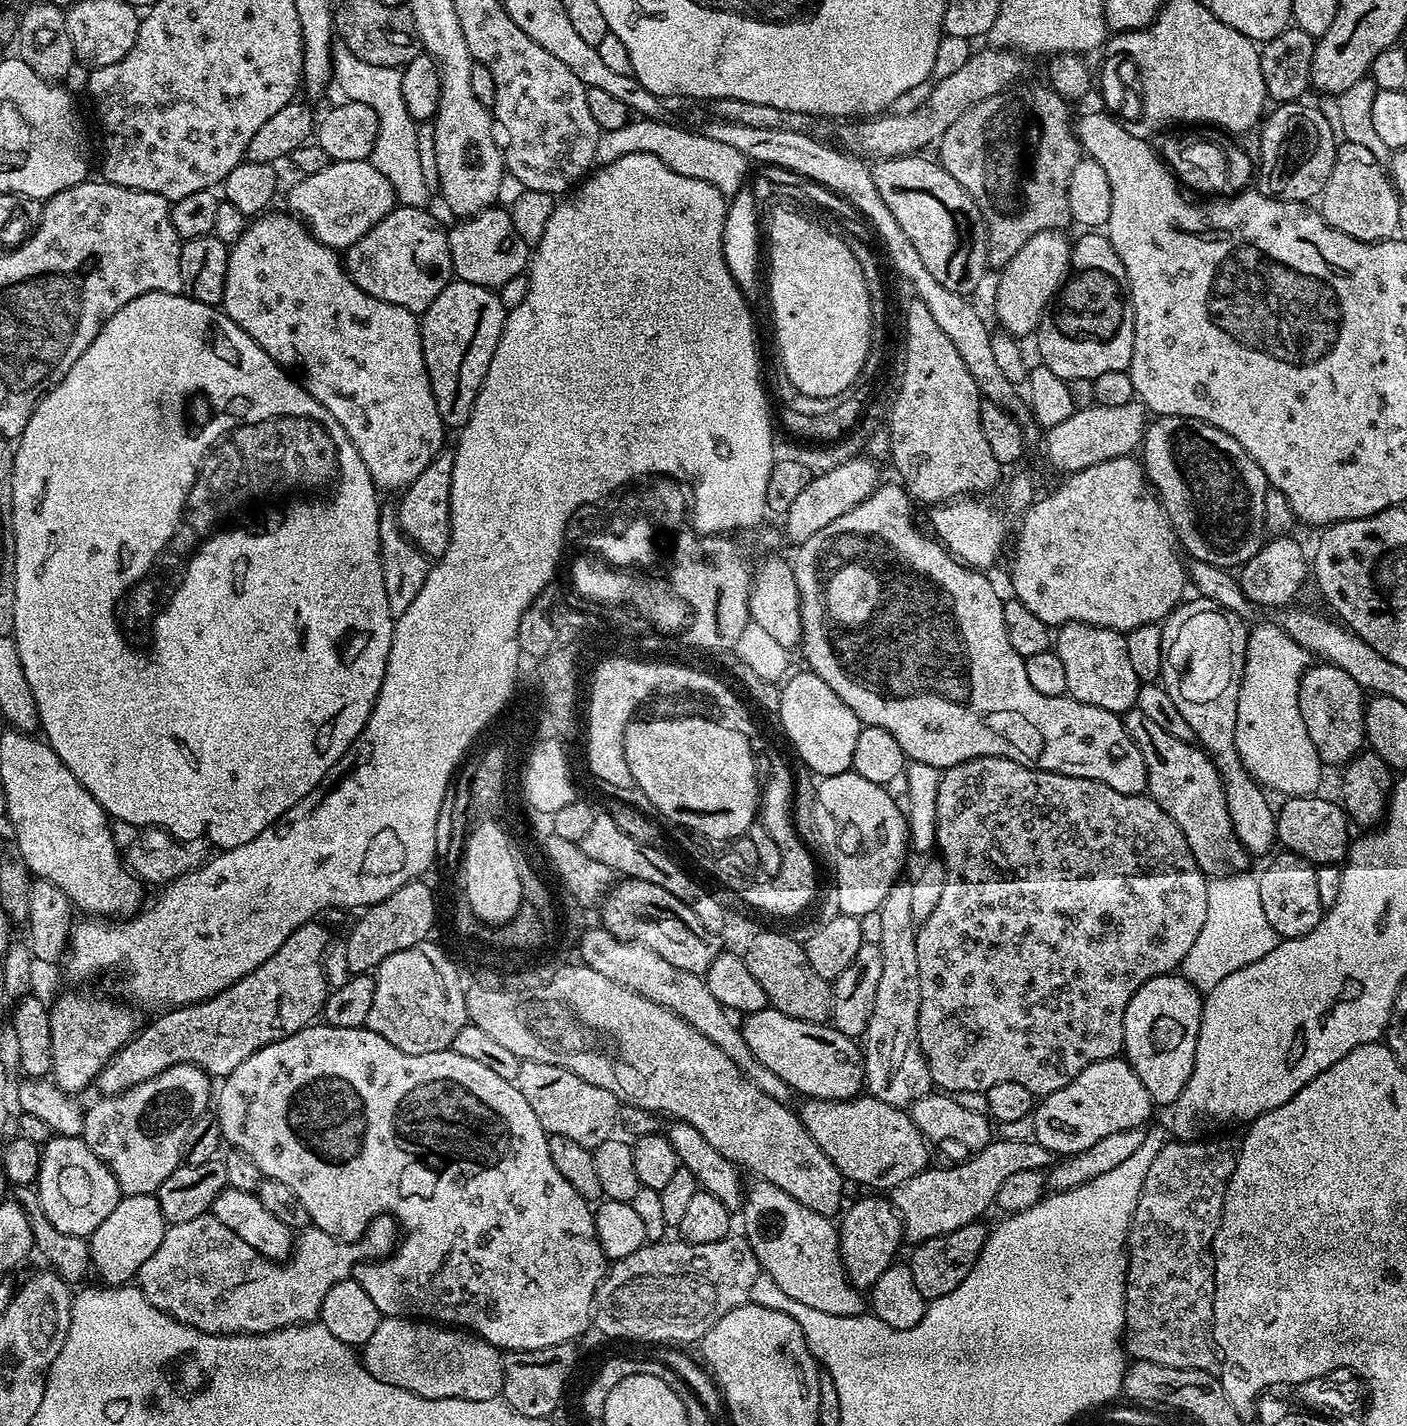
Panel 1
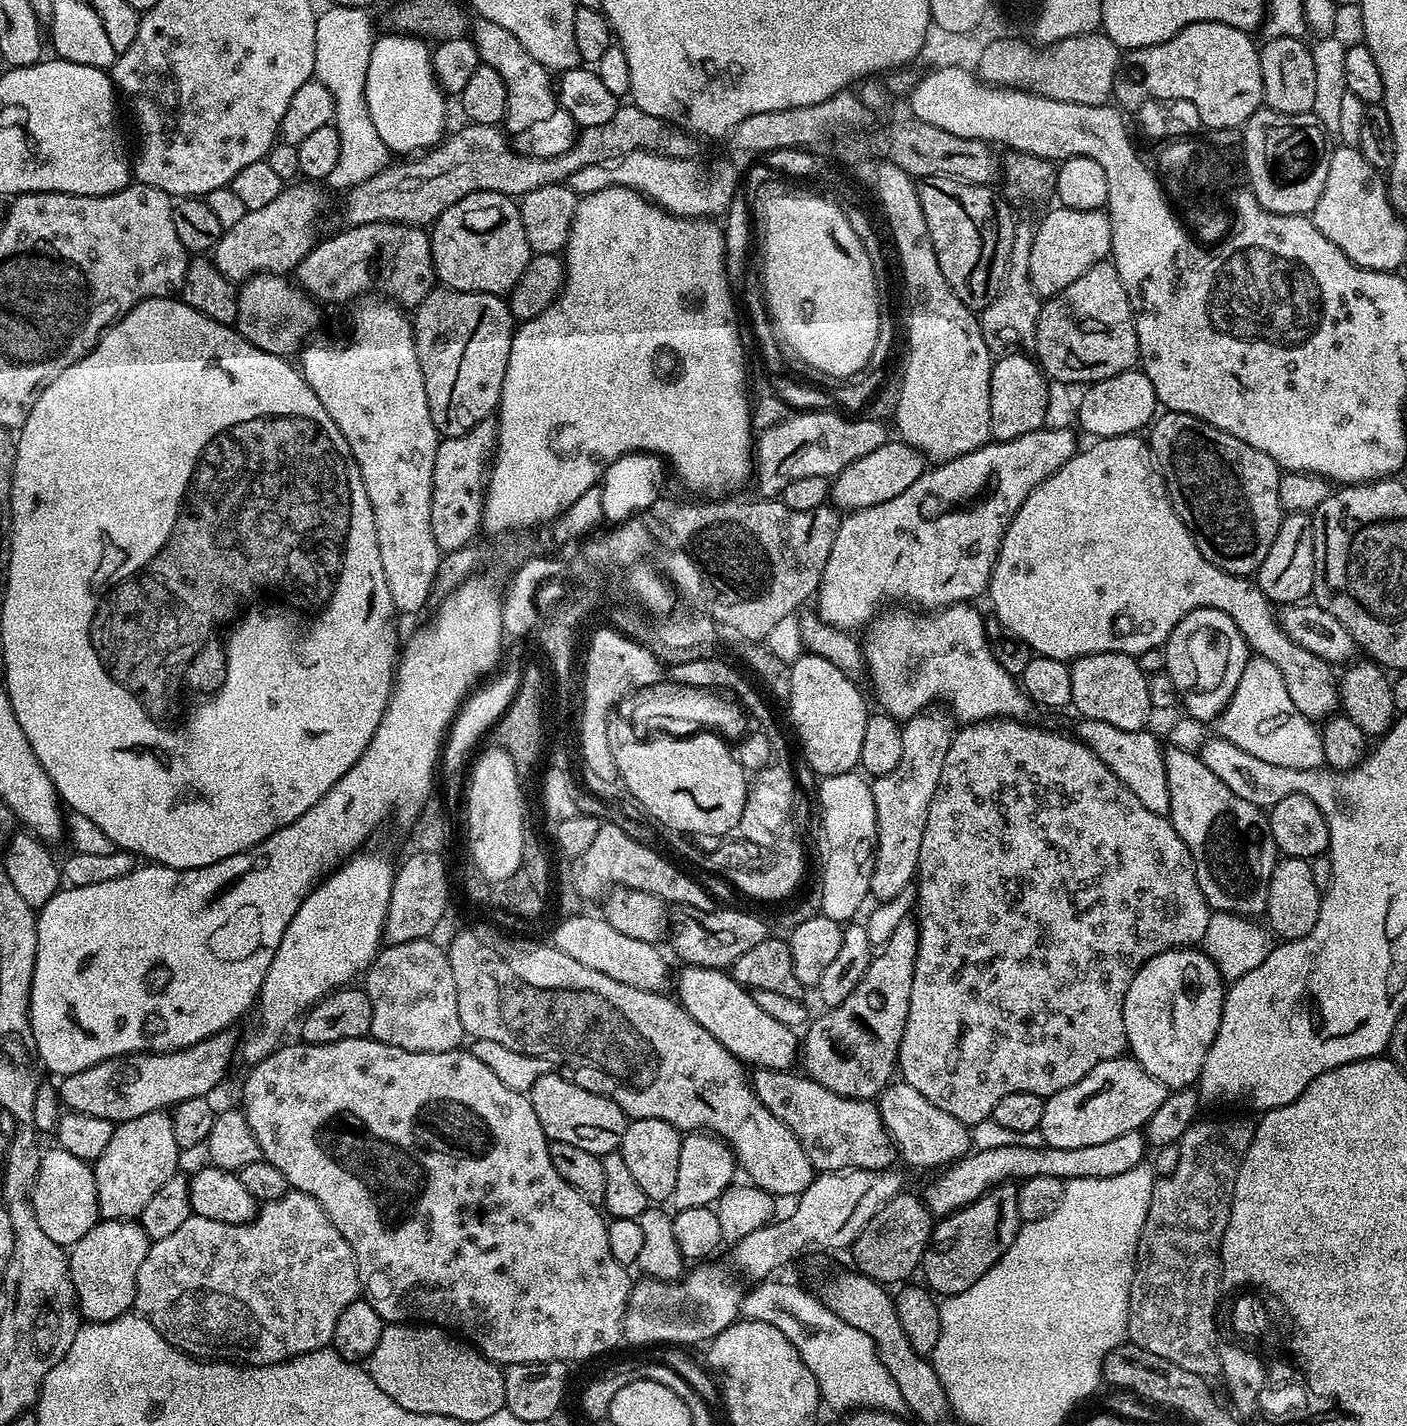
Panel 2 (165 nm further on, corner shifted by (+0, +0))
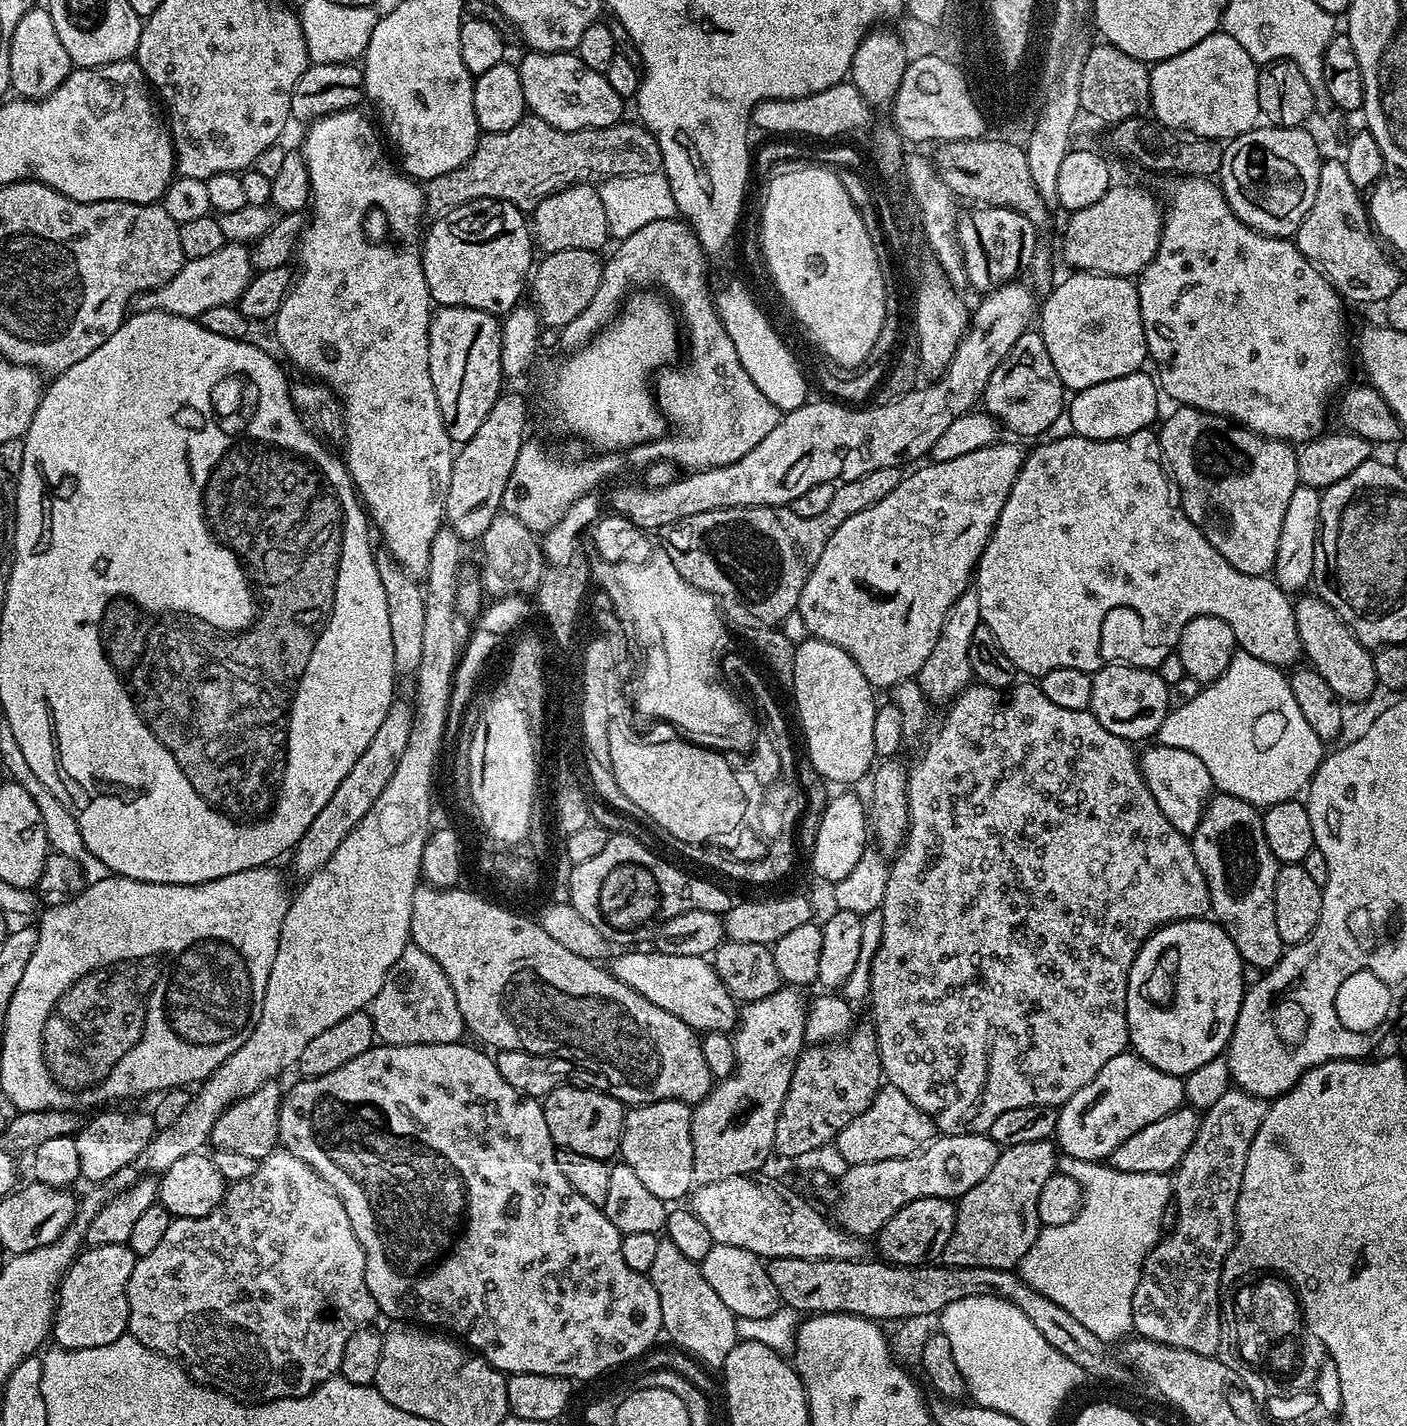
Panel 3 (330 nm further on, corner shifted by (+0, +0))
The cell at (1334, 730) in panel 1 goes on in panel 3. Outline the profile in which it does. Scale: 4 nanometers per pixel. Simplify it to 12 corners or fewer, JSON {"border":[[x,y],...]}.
{"border":[[1159,435],[1040,444],[974,573],[1017,673],[1112,604],[1301,663],[1275,579],[1186,518]]}

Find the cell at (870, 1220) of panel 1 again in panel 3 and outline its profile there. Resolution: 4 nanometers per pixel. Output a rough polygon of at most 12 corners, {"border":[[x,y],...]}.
{"border":[[918,1198],[880,1227],[890,1264],[944,1255],[956,1204]]}

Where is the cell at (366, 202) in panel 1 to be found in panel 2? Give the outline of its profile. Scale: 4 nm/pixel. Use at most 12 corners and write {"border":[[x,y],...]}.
{"border":[[286,186],[225,228],[216,269],[233,282],[288,274],[318,243],[324,196]]}

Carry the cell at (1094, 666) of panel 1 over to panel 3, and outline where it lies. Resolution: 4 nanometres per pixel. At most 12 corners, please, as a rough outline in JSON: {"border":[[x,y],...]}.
{"border":[[1107,663],[1091,713],[1110,734],[1151,741],[1168,717],[1159,671]]}

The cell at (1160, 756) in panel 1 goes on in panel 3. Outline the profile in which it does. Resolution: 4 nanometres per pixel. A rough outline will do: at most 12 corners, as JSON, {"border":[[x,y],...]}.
{"border":[[1209,799],[1190,837],[1211,915],[1245,965],[1286,945],[1261,809]]}

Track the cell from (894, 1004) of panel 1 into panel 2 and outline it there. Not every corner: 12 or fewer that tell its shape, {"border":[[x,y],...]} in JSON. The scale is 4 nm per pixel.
{"border":[[949,713],[903,721],[902,762],[871,781],[870,896],[918,876],[926,814],[954,735]]}

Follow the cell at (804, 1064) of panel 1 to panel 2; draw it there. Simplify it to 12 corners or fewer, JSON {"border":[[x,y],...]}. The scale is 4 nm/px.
{"border":[[718,968],[675,995],[737,1060],[788,1070],[798,1036]]}

